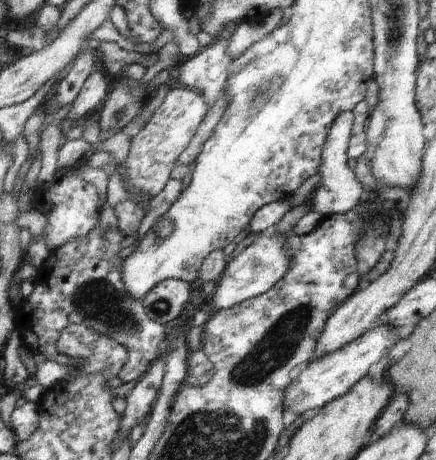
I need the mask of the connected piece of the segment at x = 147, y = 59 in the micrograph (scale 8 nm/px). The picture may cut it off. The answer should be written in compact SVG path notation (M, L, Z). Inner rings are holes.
M99 41L95 43L98 56L104 62L108 75L117 75L126 64L138 63L147 68L156 60L154 53L141 54L135 51L128 52L113 41Z

